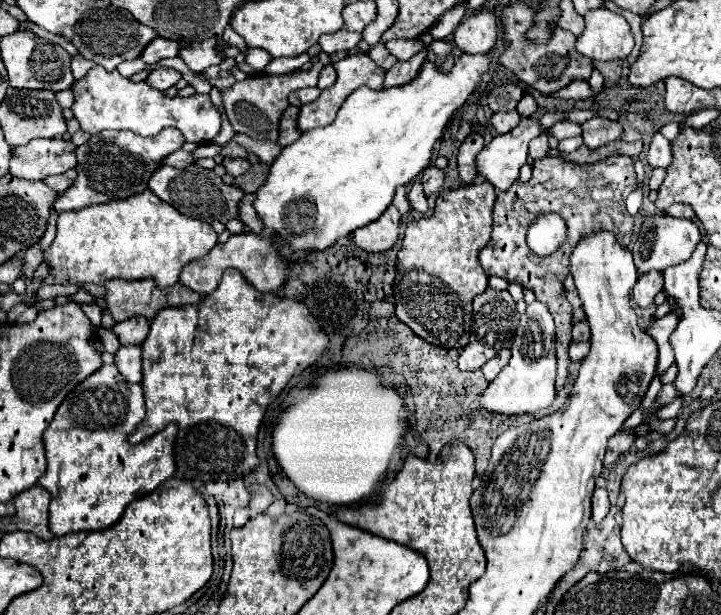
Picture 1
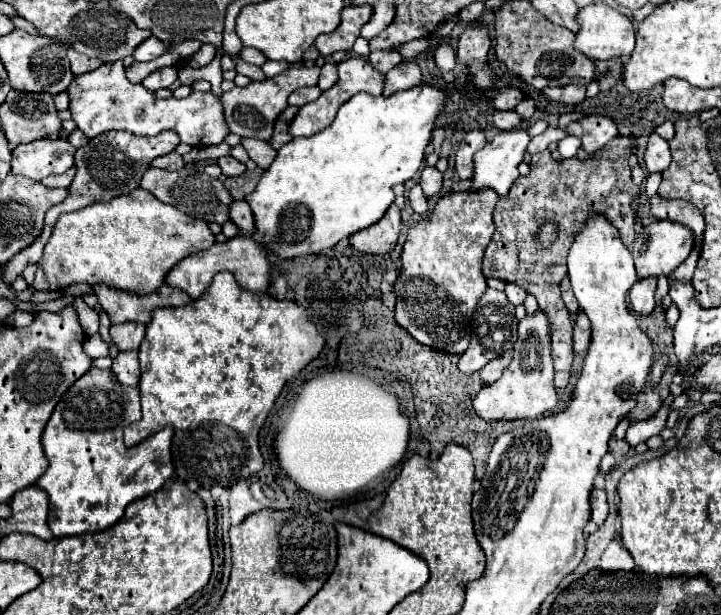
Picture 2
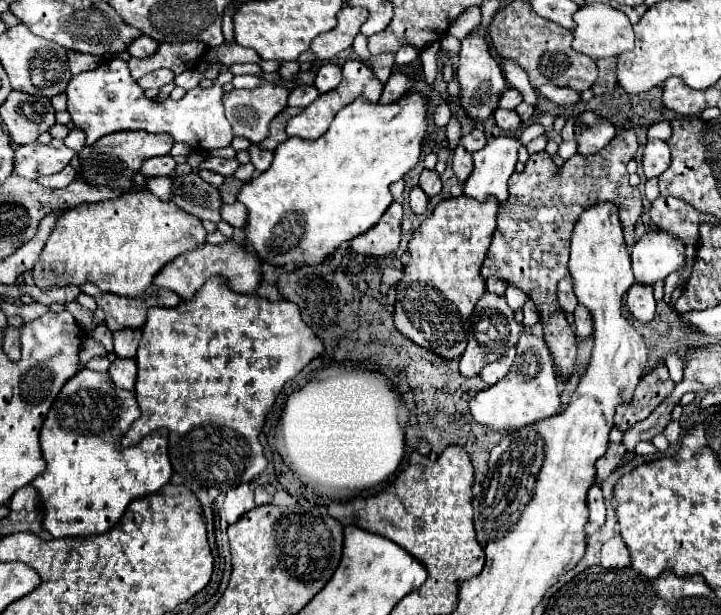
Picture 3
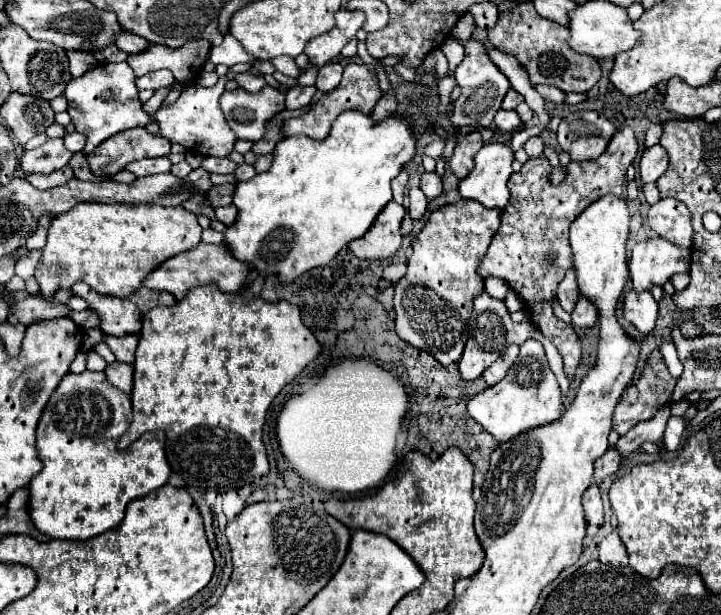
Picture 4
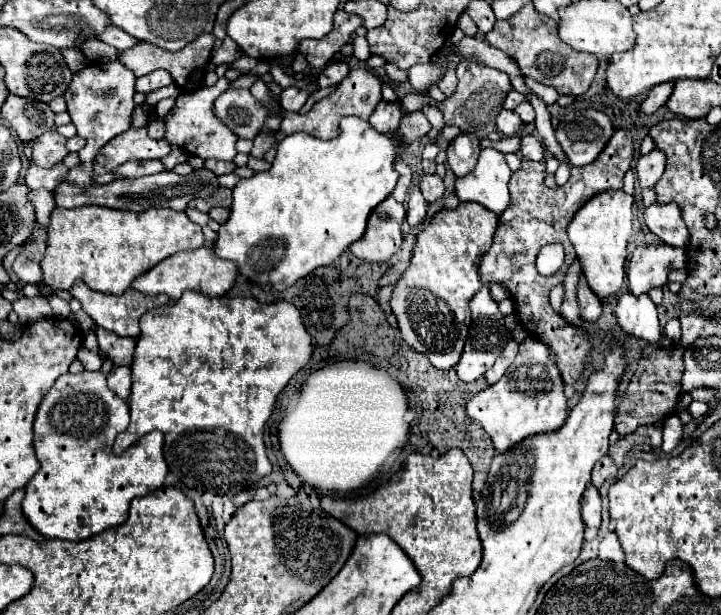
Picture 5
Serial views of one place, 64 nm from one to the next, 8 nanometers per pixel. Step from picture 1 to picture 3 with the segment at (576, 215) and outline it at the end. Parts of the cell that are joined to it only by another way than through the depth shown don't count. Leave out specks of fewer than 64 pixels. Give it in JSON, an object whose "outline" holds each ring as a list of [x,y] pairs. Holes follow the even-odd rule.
{"outline":[[[620,132],[602,152],[592,156],[574,154],[564,162],[564,168],[558,168],[546,152],[532,154],[524,172],[514,172],[508,180],[510,198],[498,208],[498,226],[482,264],[482,276],[498,276],[528,294],[538,308],[540,322],[544,326],[544,340],[548,342],[548,348],[564,376],[572,374],[578,348],[576,334],[558,306],[556,284],[568,274],[572,226],[586,208],[610,200],[620,208],[626,242],[634,244],[634,224],[642,214],[642,198],[638,188],[628,184],[626,164],[636,156],[636,150],[636,134]]]}

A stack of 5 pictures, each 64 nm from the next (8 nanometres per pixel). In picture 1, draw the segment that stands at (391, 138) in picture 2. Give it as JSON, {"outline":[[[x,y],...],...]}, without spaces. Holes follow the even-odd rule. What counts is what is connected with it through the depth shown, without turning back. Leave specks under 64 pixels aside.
{"outline":[[[460,54],[450,74],[442,74],[432,62],[428,62],[420,74],[402,88],[398,86],[380,92],[358,88],[344,100],[332,124],[304,132],[296,142],[282,148],[254,200],[254,208],[264,228],[272,228],[272,234],[276,236],[274,242],[282,248],[290,248],[292,252],[326,250],[338,238],[378,220],[392,204],[396,186],[408,184],[430,164],[434,144],[442,138],[452,114],[478,86],[482,74],[488,70],[488,64],[488,54]]]}

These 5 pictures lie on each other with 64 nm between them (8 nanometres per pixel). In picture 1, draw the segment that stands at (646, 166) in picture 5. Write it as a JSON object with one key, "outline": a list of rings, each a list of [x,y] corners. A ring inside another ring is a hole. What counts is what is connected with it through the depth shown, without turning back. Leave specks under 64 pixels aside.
{"outline":[[[654,134],[648,148],[648,164],[652,168],[668,168],[670,162],[672,162],[670,142],[662,134]]]}

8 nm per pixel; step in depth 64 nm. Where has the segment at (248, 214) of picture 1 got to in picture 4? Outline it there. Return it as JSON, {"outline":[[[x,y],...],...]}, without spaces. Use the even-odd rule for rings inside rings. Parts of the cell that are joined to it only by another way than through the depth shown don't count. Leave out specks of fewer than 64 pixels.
{"outline":[[[232,204],[232,206],[226,206],[226,208],[216,208],[214,212],[216,212],[216,220],[220,220],[224,226],[230,226],[230,224],[234,222],[238,210],[236,210],[236,206]]]}

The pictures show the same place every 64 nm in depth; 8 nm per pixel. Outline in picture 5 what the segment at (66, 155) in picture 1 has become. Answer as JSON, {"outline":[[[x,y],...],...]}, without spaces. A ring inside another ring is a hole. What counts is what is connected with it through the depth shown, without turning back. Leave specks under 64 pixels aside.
{"outline":[[[50,130],[32,142],[32,160],[42,168],[52,168],[60,164],[66,154],[66,138],[56,130]]]}

